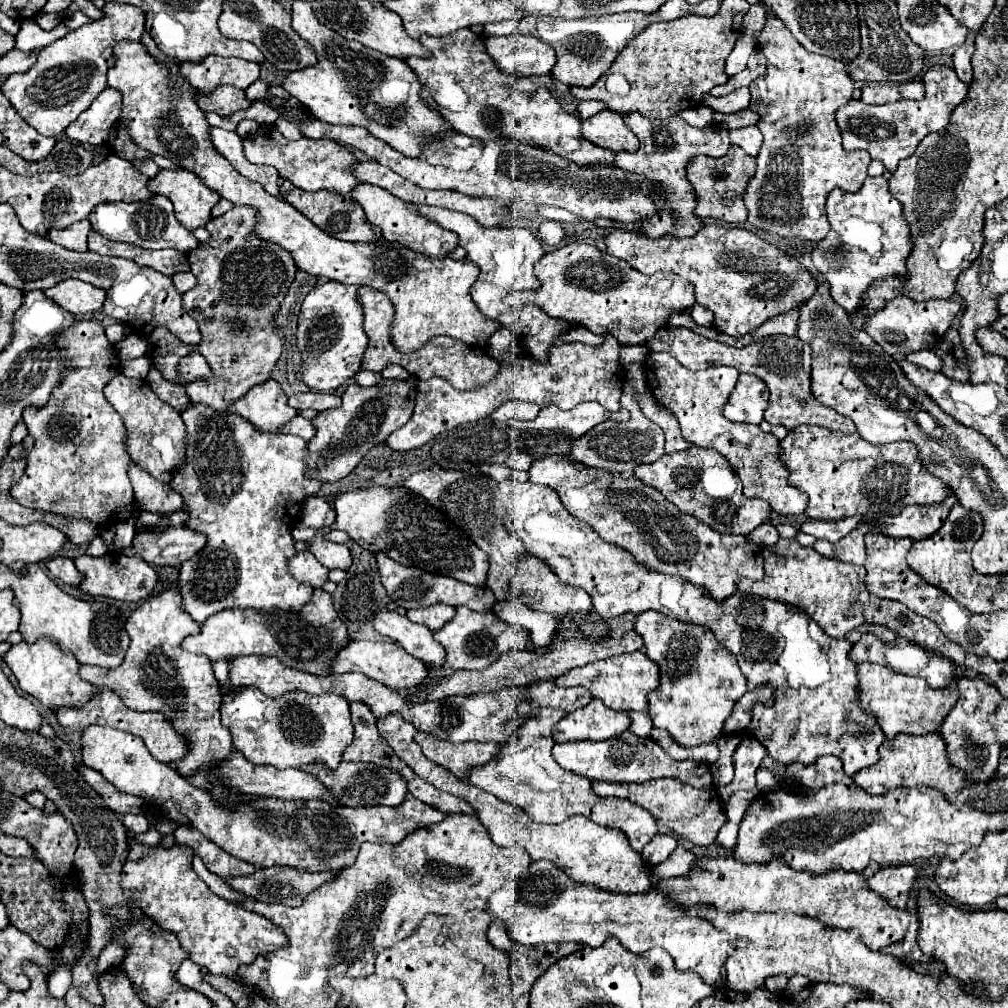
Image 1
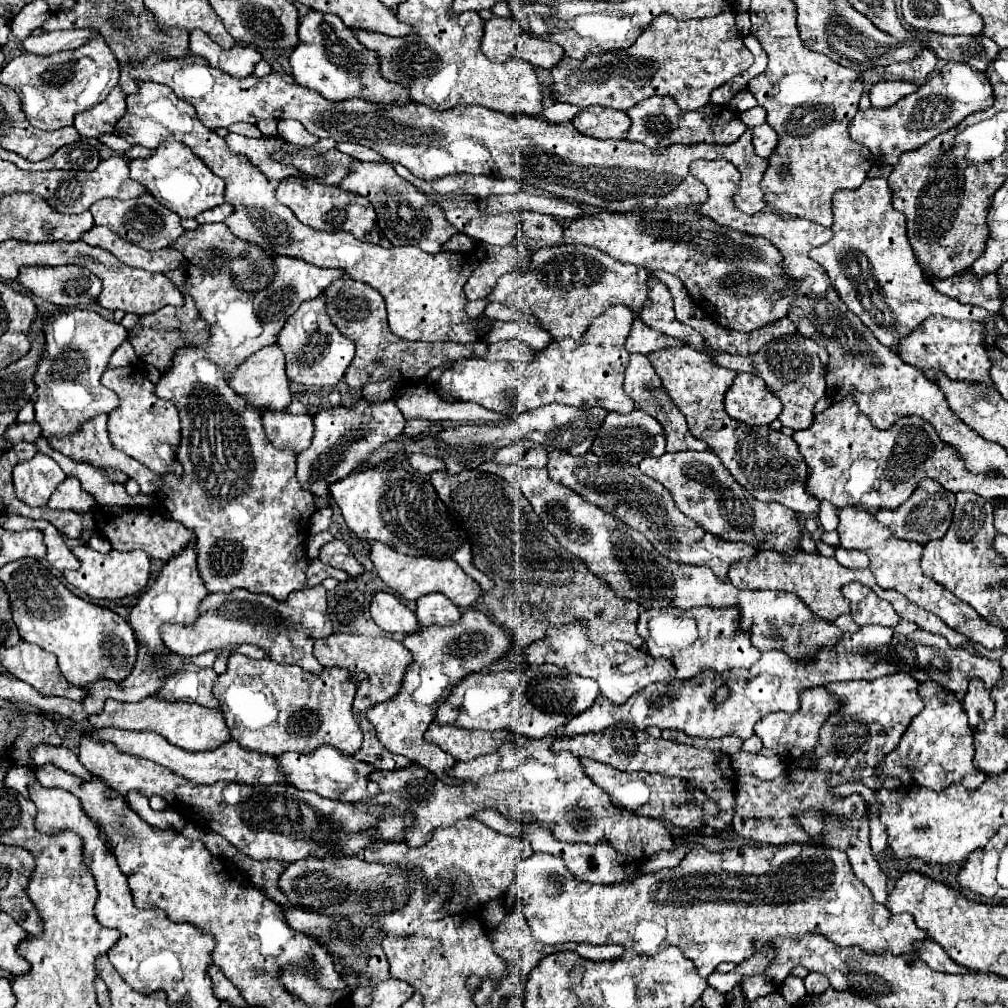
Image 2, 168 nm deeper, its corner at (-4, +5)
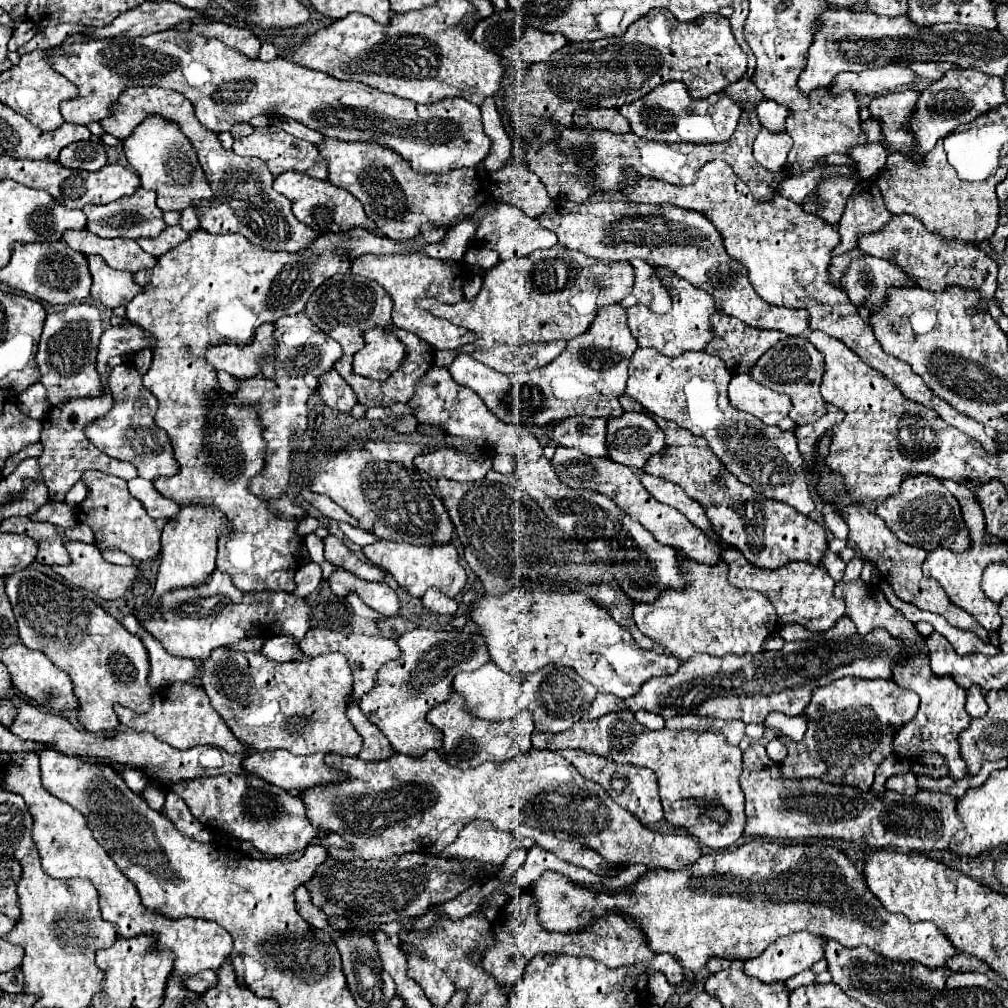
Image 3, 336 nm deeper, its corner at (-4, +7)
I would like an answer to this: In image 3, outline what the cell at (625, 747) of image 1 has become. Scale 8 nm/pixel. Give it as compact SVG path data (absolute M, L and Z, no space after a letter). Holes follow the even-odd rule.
M631 711L609 713L599 721L579 721L563 733L533 731L535 749L583 749L607 757L615 763L649 767L657 775L659 796L667 819L675 827L685 827L693 837L711 849L725 849L741 839L745 829L745 801L739 785L743 771L741 749L727 745L719 731L649 731ZM713 807L723 807L727 821L707 817Z

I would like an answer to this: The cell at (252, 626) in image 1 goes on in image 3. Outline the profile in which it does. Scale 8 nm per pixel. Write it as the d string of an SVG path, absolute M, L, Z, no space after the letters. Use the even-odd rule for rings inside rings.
M215 569L209 577L209 585L203 585L203 589L183 589L179 593L171 593L171 597L163 597L163 609L145 617L141 625L163 643L167 653L203 661L213 649L249 637L285 635L299 643L305 633L313 629L311 619L311 607L305 597L271 591L245 593L233 585L227 573Z

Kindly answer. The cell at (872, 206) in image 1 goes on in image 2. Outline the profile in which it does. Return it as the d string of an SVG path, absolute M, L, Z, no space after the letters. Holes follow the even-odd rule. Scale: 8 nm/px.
M865 179L859 189L837 191L833 195L833 213L833 239L809 255L827 271L849 311L873 331L881 345L893 349L901 337L935 313L957 321L995 319L995 315L979 307L963 305L933 289L909 245L905 215L891 205L891 189L885 179Z

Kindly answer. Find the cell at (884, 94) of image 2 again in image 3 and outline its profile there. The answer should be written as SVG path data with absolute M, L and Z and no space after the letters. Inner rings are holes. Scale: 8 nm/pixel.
M905 89L901 93L889 93L879 95L869 103L871 117L883 121L883 137L885 145L891 151L901 151L911 155L915 161L921 159L921 155L911 153L913 137L905 127L905 121L909 119L911 111L915 109L915 101L919 97L919 91Z

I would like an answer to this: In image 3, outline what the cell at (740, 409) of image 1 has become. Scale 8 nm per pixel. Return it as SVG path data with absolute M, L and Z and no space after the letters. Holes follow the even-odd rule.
M747 373L733 375L729 383L729 401L735 409L755 415L765 425L777 425L781 419L787 417L791 409L791 401L787 395L759 385Z

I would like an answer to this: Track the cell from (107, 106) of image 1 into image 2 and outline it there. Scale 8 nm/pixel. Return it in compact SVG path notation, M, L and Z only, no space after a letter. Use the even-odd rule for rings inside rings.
M187 53L187 57L179 59L163 59L163 55L149 55L143 63L119 63L121 67L121 77L117 87L107 95L107 99L91 111L75 115L73 127L83 135L83 137L99 137L101 133L113 133L115 123L127 112L126 97L135 93L139 89L139 81L155 81L161 85L169 85L179 99L189 101L195 109L197 115L211 131L217 131L219 127L229 127L231 123L257 123L261 119L297 119L303 123L303 127L321 137L321 139L335 139L335 141L351 141L359 143L363 147L369 147L383 155L385 159L393 163L401 163L407 167L415 177L423 181L435 181L445 175L455 175L455 173L471 173L471 175L489 175L489 177L513 177L521 181L525 187L539 187L545 193L561 199L569 199L575 203L589 203L599 209L607 211L639 211L639 209L657 209L665 207L671 209L675 205L683 207L693 207L697 203L703 203L707 199L707 189L701 181L697 181L689 173L689 163L695 159L725 159L733 163L739 173L741 173L741 183L739 183L739 193L735 195L735 205L743 213L755 213L763 211L767 207L763 189L761 189L761 179L769 163L761 157L755 155L753 145L751 145L751 129L747 129L735 143L731 145L707 145L707 143L695 143L695 145L671 145L665 149L649 149L641 143L631 143L627 139L615 139L615 141L599 141L593 137L585 137L583 133L575 131L573 123L543 123L537 121L529 115L521 117L507 117L499 111L491 111L485 107L453 107L447 111L433 111L429 107L423 107L415 101L397 105L397 103L371 103L369 99L343 99L339 103L331 103L329 99L323 99L317 91L311 91L307 87L299 87L295 79L291 79L289 73L283 71L271 71L267 77L233 77L227 75L225 71L213 69L205 59L199 55Z

